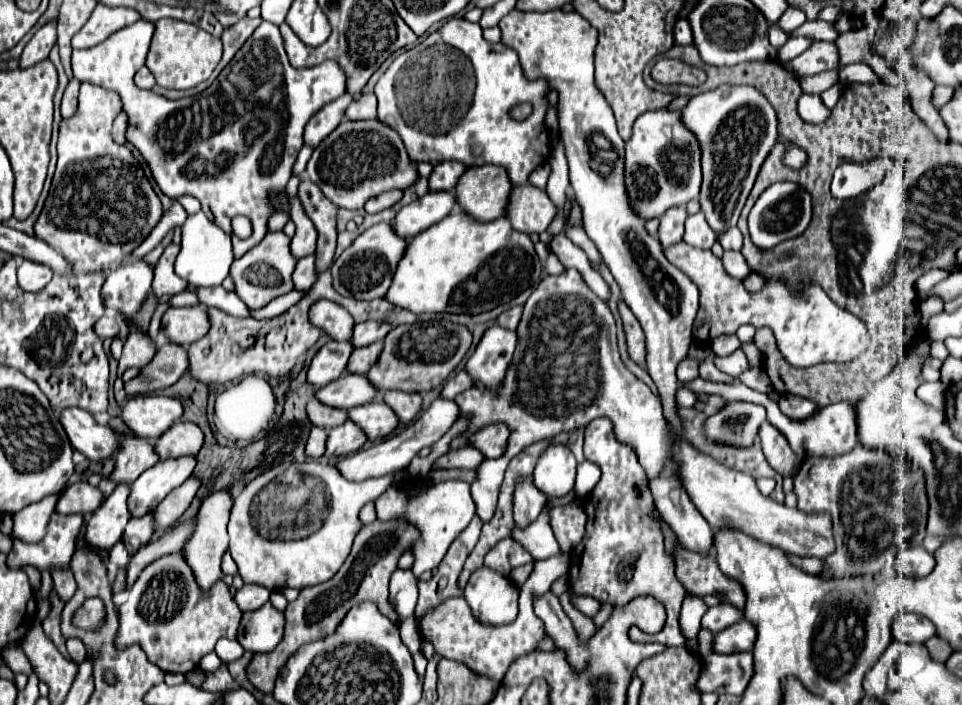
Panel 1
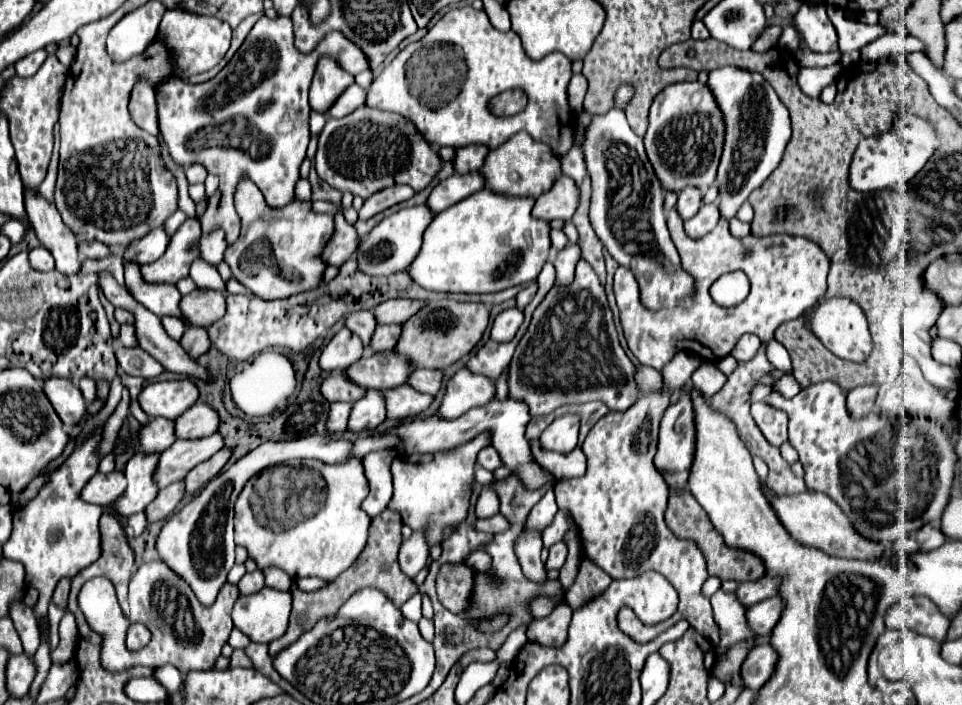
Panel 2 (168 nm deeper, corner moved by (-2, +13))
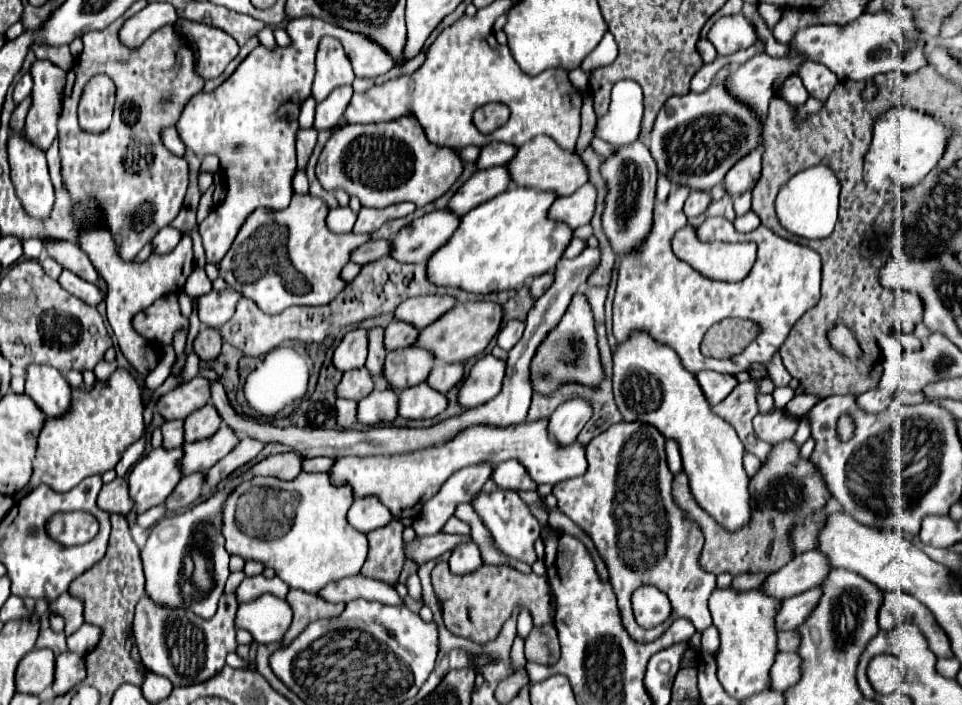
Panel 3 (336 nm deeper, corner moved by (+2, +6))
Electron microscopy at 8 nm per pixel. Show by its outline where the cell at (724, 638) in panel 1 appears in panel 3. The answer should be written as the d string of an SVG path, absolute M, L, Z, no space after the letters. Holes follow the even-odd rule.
M812 588L784 600L774 618L776 630L794 630L798 624L802 624L804 616L808 616L808 612L816 606L818 598L820 598L820 588Z

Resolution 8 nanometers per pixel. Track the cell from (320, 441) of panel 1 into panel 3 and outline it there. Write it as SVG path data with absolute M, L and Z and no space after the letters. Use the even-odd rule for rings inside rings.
M336 400L336 426L346 430L356 422L356 402L352 400Z

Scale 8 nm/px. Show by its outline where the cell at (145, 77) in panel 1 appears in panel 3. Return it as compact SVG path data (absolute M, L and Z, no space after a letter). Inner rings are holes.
M172 126L162 130L162 144L176 156L184 156L184 144L180 144L180 138L176 136L176 130Z

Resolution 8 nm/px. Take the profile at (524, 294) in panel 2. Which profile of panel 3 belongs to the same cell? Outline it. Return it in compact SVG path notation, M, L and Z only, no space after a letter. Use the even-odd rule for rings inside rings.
M544 272L542 276L536 276L534 280L532 280L532 284L530 284L530 296L536 300L536 298L540 298L546 290L548 290L548 286L552 284L552 272Z

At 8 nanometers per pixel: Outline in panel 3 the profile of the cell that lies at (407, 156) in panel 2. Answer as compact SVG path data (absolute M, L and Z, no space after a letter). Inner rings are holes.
M412 116L376 124L344 124L330 136L316 164L316 178L324 190L344 190L350 196L358 196L360 204L370 208L384 208L388 204L406 200L414 202L416 206L424 206L442 196L456 182L460 172L462 160L458 158L456 150L430 144L424 136L424 130Z

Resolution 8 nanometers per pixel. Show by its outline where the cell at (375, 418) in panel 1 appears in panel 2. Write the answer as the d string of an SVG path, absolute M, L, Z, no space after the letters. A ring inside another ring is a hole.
M400 385L396 389L384 391L384 399L386 399L388 419L400 421L400 419L414 417L414 415L420 415L422 411L426 411L432 405L434 395L420 393L420 391L412 389L410 385Z

